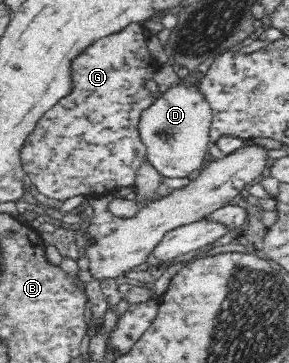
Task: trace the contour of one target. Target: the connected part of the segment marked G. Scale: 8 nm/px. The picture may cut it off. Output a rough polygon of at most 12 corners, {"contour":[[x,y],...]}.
{"contour":[[141,24],[83,47],[21,147],[43,197],[106,198],[146,162]]}

